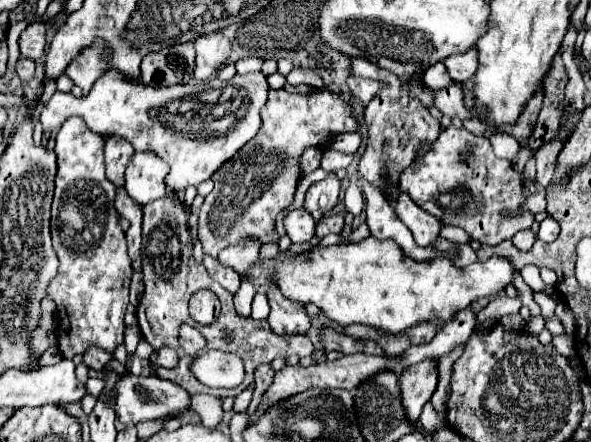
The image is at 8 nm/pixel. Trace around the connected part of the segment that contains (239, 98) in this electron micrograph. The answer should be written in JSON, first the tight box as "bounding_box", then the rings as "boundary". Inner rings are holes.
{"bounding_box":[40,70,270,192],"boundary":[[[110,70],[92,86],[86,98],[74,98],[72,94],[56,90],[42,108],[40,124],[44,132],[58,132],[58,128],[68,118],[80,116],[86,126],[100,136],[122,136],[134,146],[136,152],[154,152],[164,162],[168,162],[170,172],[166,176],[166,186],[172,192],[180,192],[188,186],[198,186],[200,182],[208,180],[226,160],[230,160],[257,135],[262,126],[260,108],[266,104],[268,88],[270,86],[264,72],[246,74],[242,78],[236,74],[234,80],[228,82],[210,78],[202,84],[196,82],[150,88],[140,82],[132,82],[120,70]],[[174,104],[194,106],[188,106],[188,118],[186,114],[182,116],[178,112],[176,120]]]}

